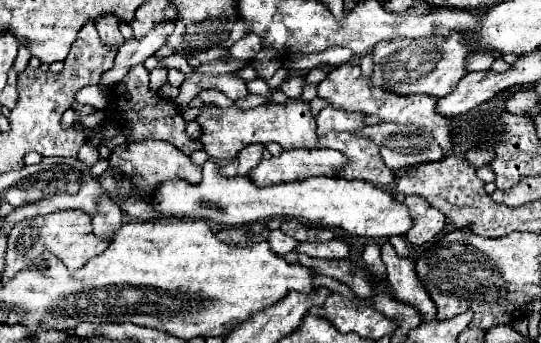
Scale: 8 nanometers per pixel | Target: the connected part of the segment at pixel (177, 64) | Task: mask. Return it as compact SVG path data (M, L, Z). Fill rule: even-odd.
M166 56L166 58L160 58L160 62L166 66L166 70L172 70L172 68L180 68L184 70L186 74L190 74L194 68L186 62L186 58L182 56Z

